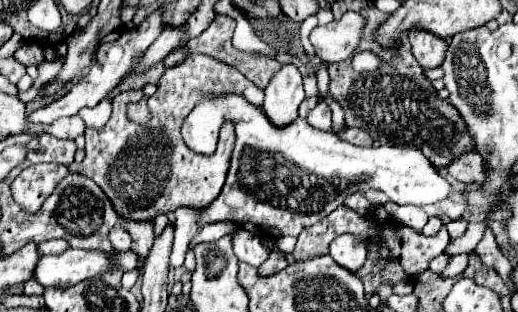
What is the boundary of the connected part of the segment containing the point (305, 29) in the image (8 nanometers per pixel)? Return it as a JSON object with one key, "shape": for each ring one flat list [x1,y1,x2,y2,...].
{"shape":[[307,18,301,25,298,33,299,41,303,48,305,48,305,51,307,55,314,56,315,50,313,46,311,45,309,41,309,35,311,33,311,30,317,26,317,18]]}

